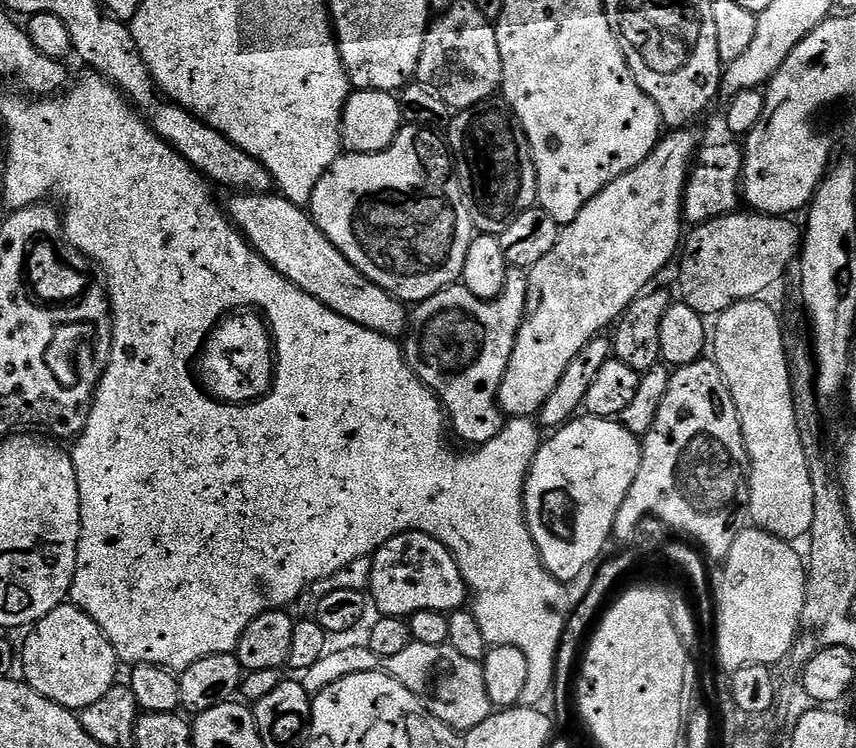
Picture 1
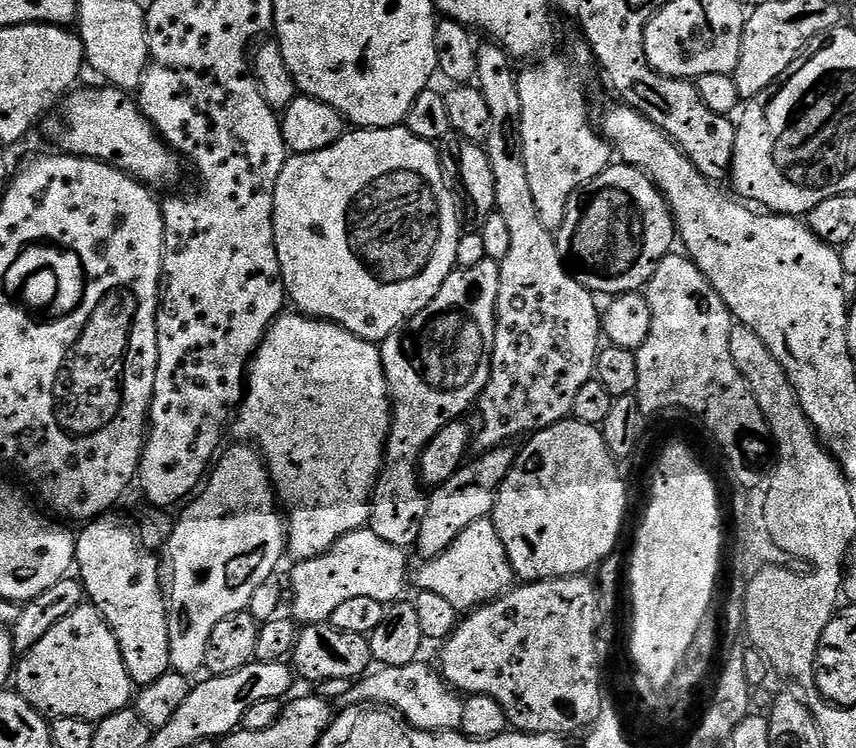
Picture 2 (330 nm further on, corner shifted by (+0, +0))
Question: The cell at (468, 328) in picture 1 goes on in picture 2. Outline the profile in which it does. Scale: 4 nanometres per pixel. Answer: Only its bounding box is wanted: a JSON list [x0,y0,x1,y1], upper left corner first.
[367,258,500,550]

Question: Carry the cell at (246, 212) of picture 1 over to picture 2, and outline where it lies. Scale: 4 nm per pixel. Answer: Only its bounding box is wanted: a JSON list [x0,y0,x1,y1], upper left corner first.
[42,87,181,189]

